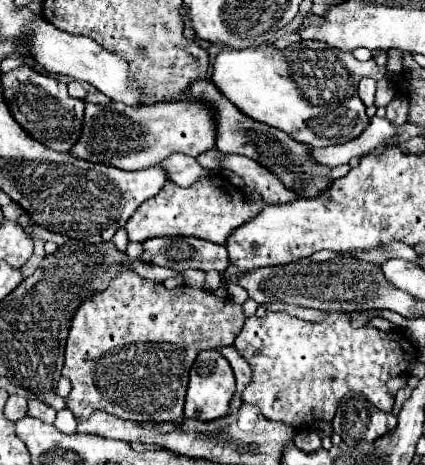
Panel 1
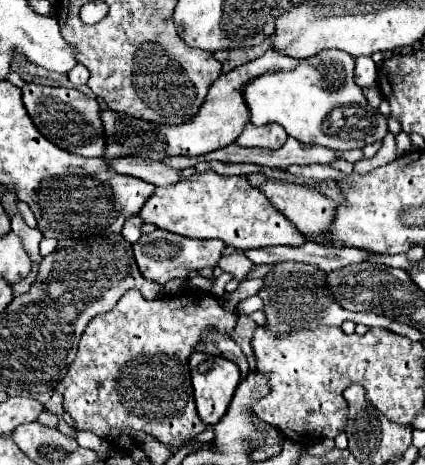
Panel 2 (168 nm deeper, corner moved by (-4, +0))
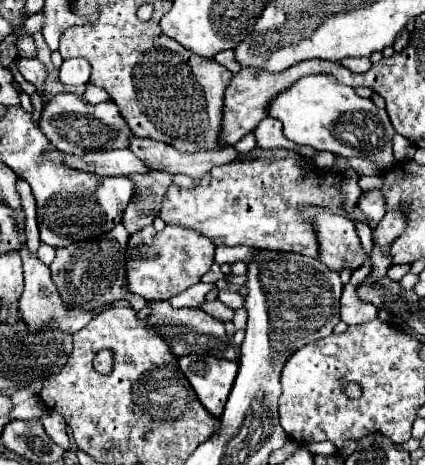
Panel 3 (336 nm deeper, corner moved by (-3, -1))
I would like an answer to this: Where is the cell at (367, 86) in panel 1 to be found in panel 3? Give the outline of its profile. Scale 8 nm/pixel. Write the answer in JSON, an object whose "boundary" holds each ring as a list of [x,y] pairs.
{"boundary":[[[350,57],[350,59],[342,59],[340,63],[342,63],[344,67],[348,67],[352,73],[366,73],[366,71],[370,69],[370,65],[372,65],[372,61],[370,61],[368,57],[362,57],[362,59]]]}

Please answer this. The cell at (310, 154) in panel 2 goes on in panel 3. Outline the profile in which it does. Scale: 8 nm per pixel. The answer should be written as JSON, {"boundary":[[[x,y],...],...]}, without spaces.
{"boundary":[[[138,139],[130,141],[130,151],[146,163],[152,171],[168,171],[168,173],[182,173],[192,179],[202,179],[212,171],[216,165],[232,163],[242,155],[234,147],[226,147],[222,151],[200,151],[200,153],[180,153],[178,149],[152,141],[152,139]]]}

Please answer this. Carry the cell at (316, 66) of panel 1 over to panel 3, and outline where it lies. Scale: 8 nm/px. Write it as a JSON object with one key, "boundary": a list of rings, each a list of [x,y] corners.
{"boundary":[[[330,75],[302,77],[270,103],[268,115],[284,123],[286,139],[296,145],[310,145],[316,151],[330,151],[342,157],[364,157],[378,163],[382,171],[388,171],[394,165],[394,127],[386,109],[380,109],[370,99],[356,95],[352,87],[338,83],[338,79]]]}

